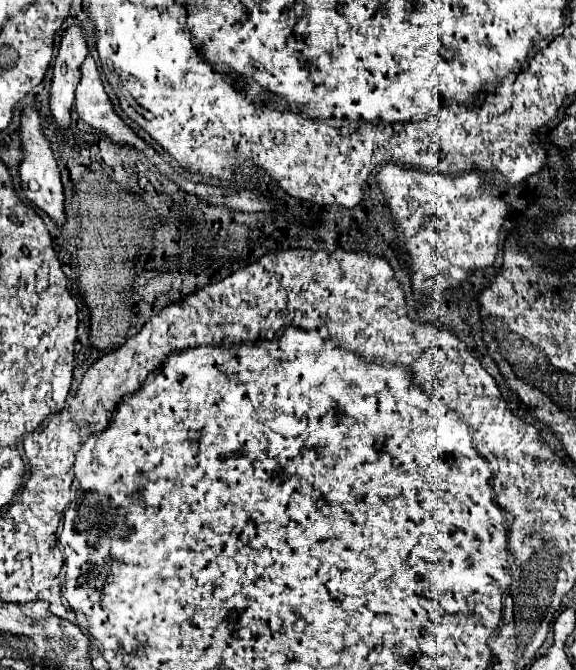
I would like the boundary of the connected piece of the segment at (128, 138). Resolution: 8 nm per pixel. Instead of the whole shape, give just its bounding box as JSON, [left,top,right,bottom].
[74,55,162,161]

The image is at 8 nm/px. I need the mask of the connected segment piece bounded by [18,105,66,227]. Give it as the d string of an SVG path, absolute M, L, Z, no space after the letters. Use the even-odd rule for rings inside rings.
M28 105L22 113L22 165L18 167L20 177L22 177L22 187L26 197L38 207L42 209L58 227L64 227L66 223L66 211L64 211L64 187L60 183L60 171L56 167L54 155L50 151L50 143L44 137L44 133L40 131L40 115L36 111L36 105Z

